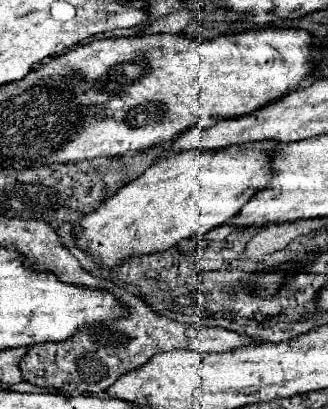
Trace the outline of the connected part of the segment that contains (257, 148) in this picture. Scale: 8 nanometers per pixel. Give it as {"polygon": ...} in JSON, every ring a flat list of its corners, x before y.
{"polygon":[[256,141,242,147,226,147,218,151,182,151,168,153,150,165,140,177,122,187,116,195,108,197,100,209,92,211,76,227,78,245,92,253,104,267,114,267,118,261,130,257,132,253,156,253,178,245,182,239,206,235,210,229,228,223,240,213,240,209,252,199,258,189,264,189,274,177,272,157,276,151,276,141]]}

